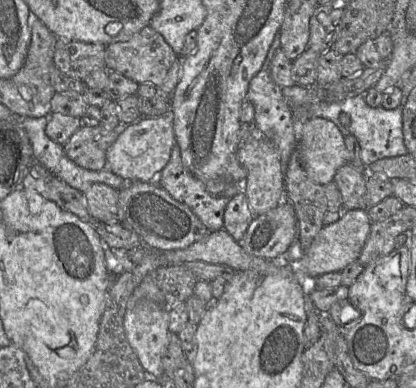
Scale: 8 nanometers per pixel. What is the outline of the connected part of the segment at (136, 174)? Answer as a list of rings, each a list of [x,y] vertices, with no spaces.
[[[172,111],[159,117],[141,117],[138,121],[128,125],[115,142],[107,149],[106,168],[126,180],[126,182],[154,182],[156,175],[168,163],[171,150],[175,143]]]

